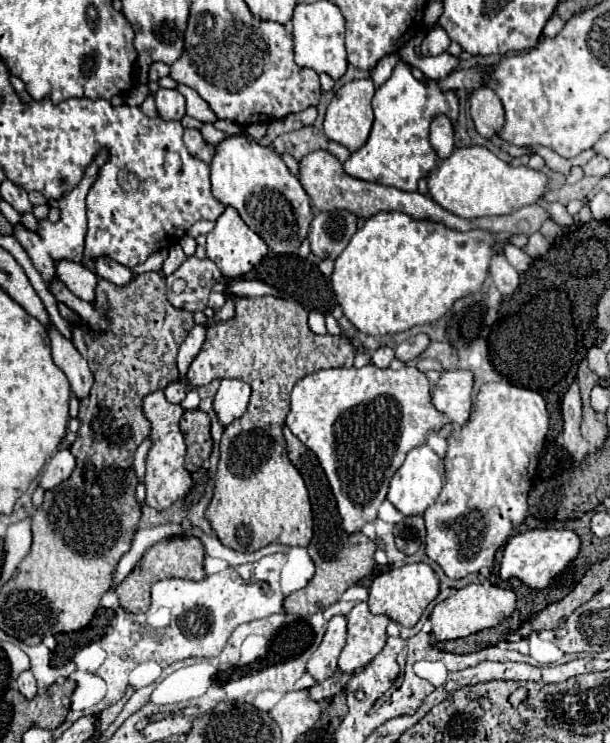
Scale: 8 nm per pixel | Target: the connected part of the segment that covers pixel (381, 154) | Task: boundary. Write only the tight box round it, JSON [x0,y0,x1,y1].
[344,60,458,192]

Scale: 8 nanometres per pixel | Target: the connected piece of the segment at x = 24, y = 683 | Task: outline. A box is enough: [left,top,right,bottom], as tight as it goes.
[16,670,36,700]

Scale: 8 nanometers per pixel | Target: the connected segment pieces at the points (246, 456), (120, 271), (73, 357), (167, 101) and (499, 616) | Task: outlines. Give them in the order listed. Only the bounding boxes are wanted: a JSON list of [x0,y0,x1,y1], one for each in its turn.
[[188,296,356,552],[94,256,134,286],[46,324,92,400],[154,88,186,120],[430,582,516,642]]

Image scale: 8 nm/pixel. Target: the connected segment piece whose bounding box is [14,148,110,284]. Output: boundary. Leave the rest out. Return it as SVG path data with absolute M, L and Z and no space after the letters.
M102 148L102 152L98 152L98 156L94 158L94 162L86 168L86 172L84 172L82 180L78 182L78 186L76 186L72 192L68 192L62 200L52 200L52 202L48 202L50 208L60 210L60 222L52 224L50 220L44 220L44 238L40 238L36 232L30 232L30 230L26 230L26 228L22 228L22 226L16 226L16 228L14 228L16 240L24 246L24 250L28 252L30 260L34 262L36 270L42 274L42 278L44 278L46 284L54 278L54 260L66 258L66 260L80 262L80 258L82 258L87 232L86 195L92 184L94 184L96 176L98 176L98 168L102 168L102 164L106 164L108 158L110 158L110 152L106 152L106 148Z

